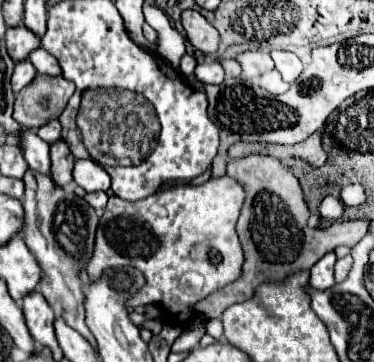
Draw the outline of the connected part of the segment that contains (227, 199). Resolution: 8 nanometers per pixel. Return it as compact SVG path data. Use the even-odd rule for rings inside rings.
M227 175L209 179L195 187L177 185L135 203L111 195L97 227L95 249L87 265L87 273L91 279L97 279L105 269L133 265L143 271L147 283L127 305L133 309L155 303L179 325L187 323L193 319L191 307L197 301L239 277L243 249L239 247L235 223L241 205L243 187ZM209 251L217 251L223 259L213 263L209 259Z

